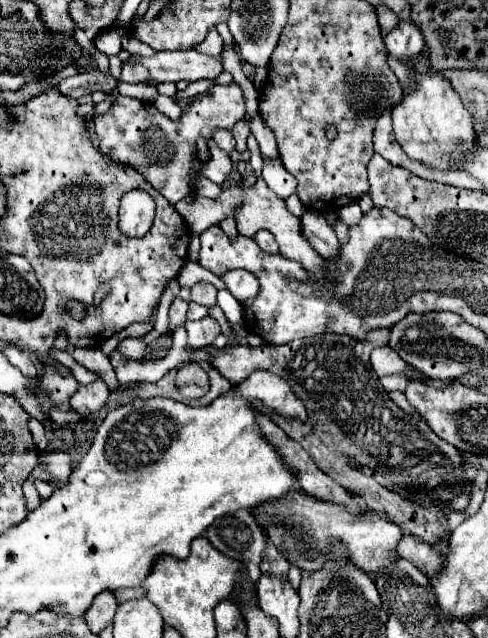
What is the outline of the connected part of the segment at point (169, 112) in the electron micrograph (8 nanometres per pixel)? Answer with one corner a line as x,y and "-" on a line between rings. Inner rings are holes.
159,95
159,97
155,99
155,107
157,107
161,113
165,113
167,117
171,117
171,119
177,119
179,113
181,113
181,107
179,107
173,99
169,99
169,97
165,97
165,95

